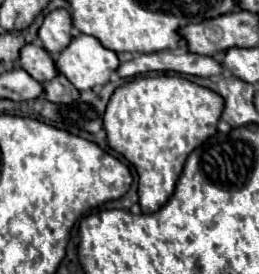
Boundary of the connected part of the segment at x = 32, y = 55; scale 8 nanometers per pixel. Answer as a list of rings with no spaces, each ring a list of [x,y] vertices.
[[[28,44],[22,48],[22,56],[20,56],[22,68],[32,74],[32,78],[36,78],[38,82],[46,84],[52,78],[56,78],[60,72],[56,68],[56,62],[52,60],[50,52],[46,52],[42,46],[38,44]]]

